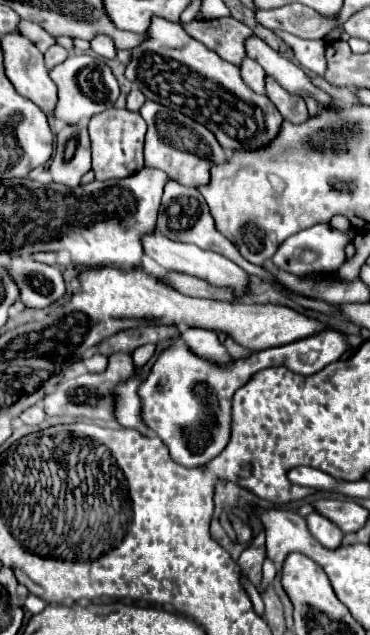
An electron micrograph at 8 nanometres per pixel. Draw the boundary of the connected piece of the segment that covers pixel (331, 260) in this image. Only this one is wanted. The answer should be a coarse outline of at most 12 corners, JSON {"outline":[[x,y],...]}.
{"outline":[[316,224],[280,244],[272,262],[286,272],[334,272],[346,234]]}

